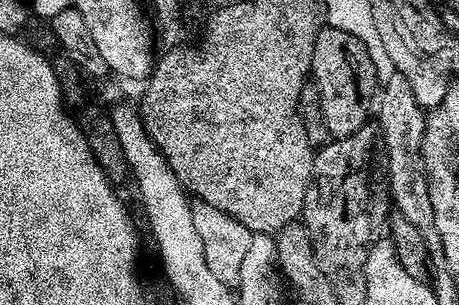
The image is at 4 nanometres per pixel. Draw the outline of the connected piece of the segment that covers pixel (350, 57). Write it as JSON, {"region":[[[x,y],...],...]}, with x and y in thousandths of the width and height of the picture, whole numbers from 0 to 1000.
{"region":[[[708,89],[693,102],[693,128],[684,128],[684,180],[675,243],[684,292],[697,305],[702,377],[708,413],[725,452],[752,449],[771,430],[795,420],[800,384],[813,354],[813,318],[824,285],[815,207],[771,128],[771,115],[754,115],[754,102],[736,102]]]}

